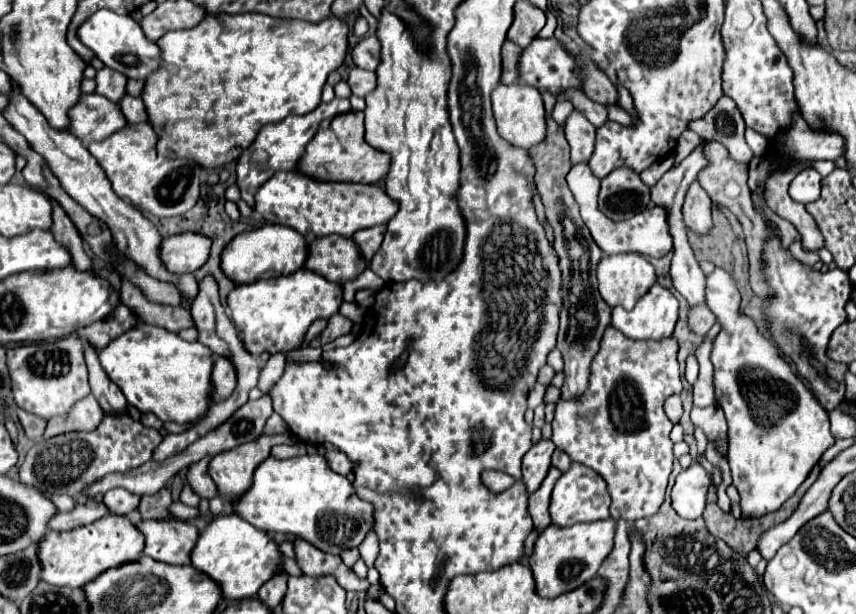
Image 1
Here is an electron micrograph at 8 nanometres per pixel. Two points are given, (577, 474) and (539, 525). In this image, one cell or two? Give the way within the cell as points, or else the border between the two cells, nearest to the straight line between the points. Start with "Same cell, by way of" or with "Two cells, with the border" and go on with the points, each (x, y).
Two cells, with the border (551, 524), (551, 517), (549, 516), (549, 504), (551, 494), (554, 485), (556, 484), (556, 481), (562, 476), (563, 472)

